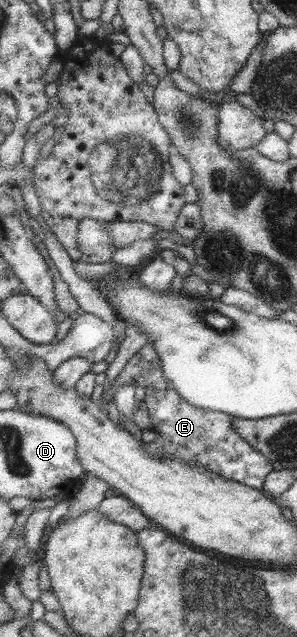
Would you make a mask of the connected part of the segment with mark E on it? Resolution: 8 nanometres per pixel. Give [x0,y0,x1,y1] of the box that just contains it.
[143,387,273,491]

